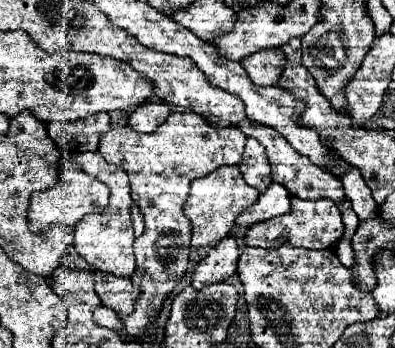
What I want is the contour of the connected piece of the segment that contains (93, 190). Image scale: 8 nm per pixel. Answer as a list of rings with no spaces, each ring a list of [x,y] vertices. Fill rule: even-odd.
[[[65,168],[55,186],[43,192],[35,192],[31,196],[31,208],[27,218],[35,232],[41,232],[49,224],[57,224],[57,222],[73,228],[85,214],[103,212],[103,208],[107,206],[107,198],[109,198],[109,188],[103,182],[87,176],[79,168]]]

